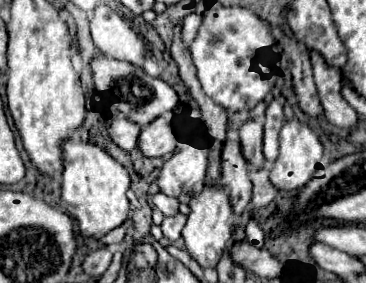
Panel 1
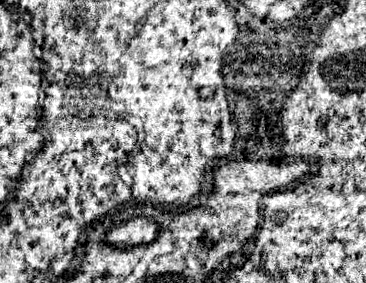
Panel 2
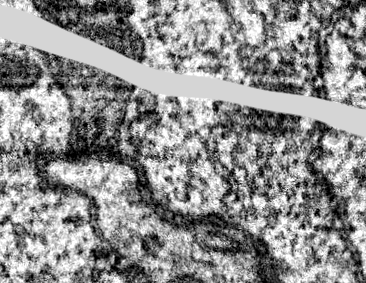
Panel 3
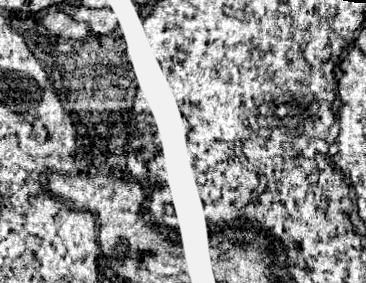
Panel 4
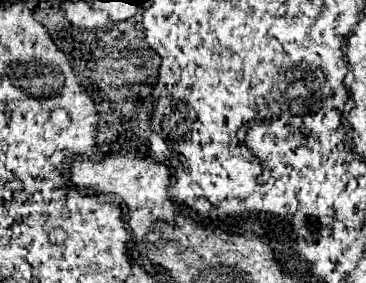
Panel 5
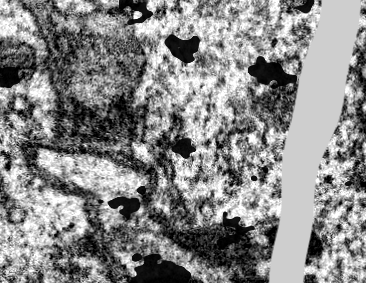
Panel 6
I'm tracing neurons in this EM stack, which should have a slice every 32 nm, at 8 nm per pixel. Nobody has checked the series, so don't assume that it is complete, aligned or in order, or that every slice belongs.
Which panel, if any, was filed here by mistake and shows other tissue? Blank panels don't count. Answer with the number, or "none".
1

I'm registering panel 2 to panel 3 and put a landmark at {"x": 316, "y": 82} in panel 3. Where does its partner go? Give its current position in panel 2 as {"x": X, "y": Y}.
{"x": 47, "y": 84}

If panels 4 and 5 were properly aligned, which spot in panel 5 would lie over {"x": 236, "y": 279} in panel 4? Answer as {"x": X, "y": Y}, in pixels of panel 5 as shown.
{"x": 251, "y": 262}

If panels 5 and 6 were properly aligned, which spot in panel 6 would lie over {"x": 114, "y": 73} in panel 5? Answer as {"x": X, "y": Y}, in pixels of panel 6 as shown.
{"x": 94, "y": 71}

